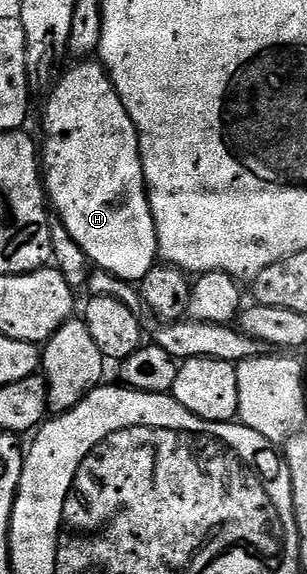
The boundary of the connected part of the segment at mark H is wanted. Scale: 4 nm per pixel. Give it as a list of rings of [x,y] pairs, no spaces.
[[[77,61],[72,65],[74,67],[61,80],[56,80],[45,103],[43,186],[52,210],[61,219],[67,233],[75,237],[90,264],[119,280],[137,285],[143,277],[147,277],[147,273],[151,273],[159,259],[155,221],[151,217],[149,193],[145,189],[137,130],[129,111],[123,109],[123,101],[119,101],[119,93],[104,66],[97,61]]]

